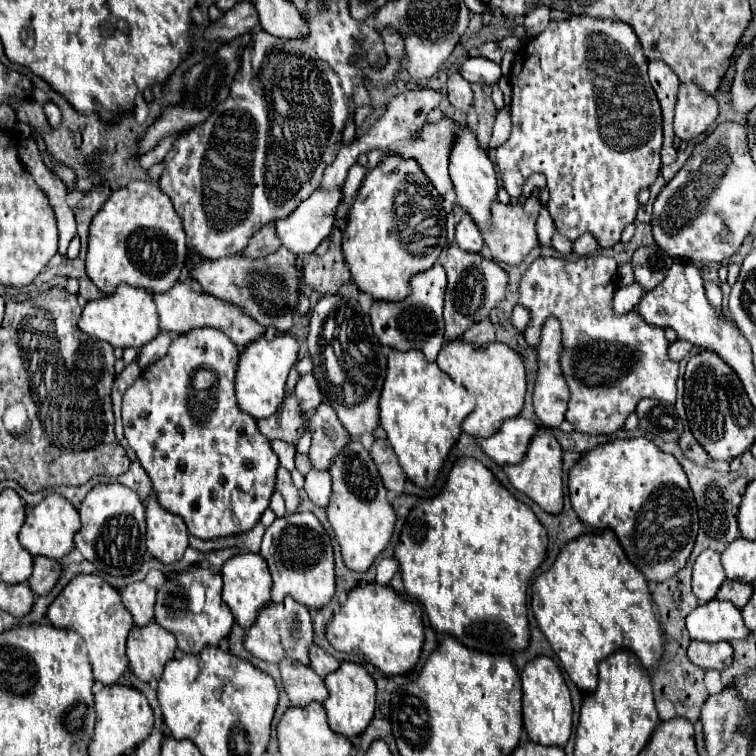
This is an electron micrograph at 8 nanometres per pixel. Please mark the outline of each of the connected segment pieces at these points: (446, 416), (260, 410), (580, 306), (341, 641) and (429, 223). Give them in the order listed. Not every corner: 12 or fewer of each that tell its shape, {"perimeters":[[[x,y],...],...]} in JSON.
{"perimeters":[[[418,350],[388,354],[380,424],[432,488],[474,396]],[[290,334],[260,336],[240,354],[238,406],[256,420],[284,400],[298,362]],[[540,256],[520,278],[526,344],[556,318],[566,420],[614,434],[676,400],[662,328],[616,314],[612,256]],[[366,584],[326,638],[386,676],[410,672],[422,612],[390,586]],[[384,156],[348,212],[358,290],[404,300],[446,248],[446,214],[398,206],[414,160]]]}

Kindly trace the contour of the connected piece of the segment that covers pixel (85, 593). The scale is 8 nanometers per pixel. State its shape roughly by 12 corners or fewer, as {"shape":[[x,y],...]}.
{"shape":[[78,574],[50,604],[52,626],[84,638],[94,680],[128,670],[132,614],[100,576]]}

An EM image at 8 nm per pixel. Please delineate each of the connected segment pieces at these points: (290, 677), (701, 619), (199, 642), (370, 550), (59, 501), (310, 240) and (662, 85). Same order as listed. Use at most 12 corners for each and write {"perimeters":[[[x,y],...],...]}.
{"perimeters":[[[282,660],[282,686],[292,706],[324,702],[328,688],[310,666]],[[700,604],[688,614],[692,640],[744,640],[750,634],[734,604]],[[192,566],[158,590],[154,620],[186,654],[218,646],[234,616],[222,576]],[[360,442],[330,468],[326,508],[346,566],[364,572],[396,512]],[[48,494],[20,530],[32,556],[64,558],[80,530],[78,510]],[[318,188],[276,220],[282,246],[298,256],[330,236],[342,192]],[[650,62],[648,76],[664,118],[662,164],[676,160],[672,118],[680,80],[664,62]]]}

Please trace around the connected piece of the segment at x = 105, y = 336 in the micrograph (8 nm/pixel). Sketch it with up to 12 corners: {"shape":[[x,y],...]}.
{"shape":[[120,284],[86,304],[80,330],[114,348],[160,334],[154,298]]}

